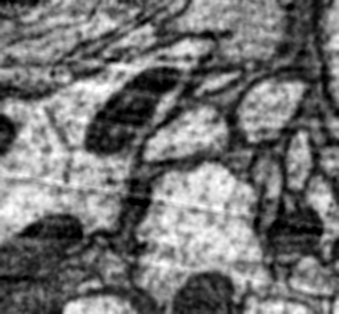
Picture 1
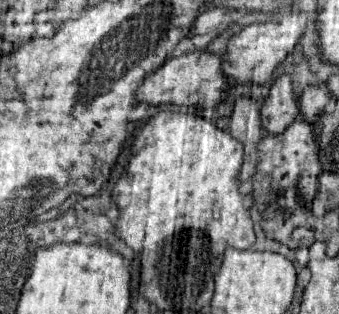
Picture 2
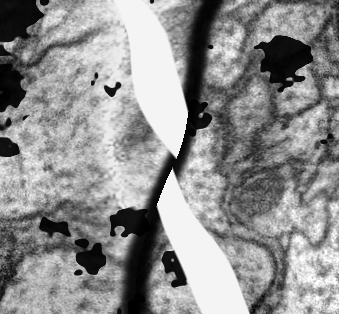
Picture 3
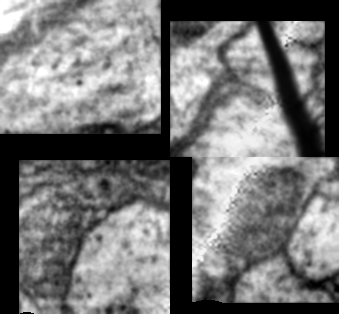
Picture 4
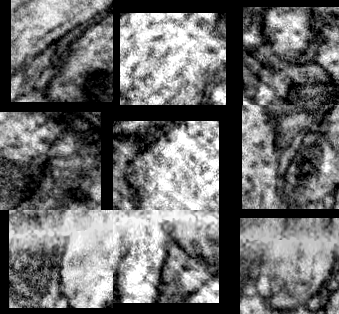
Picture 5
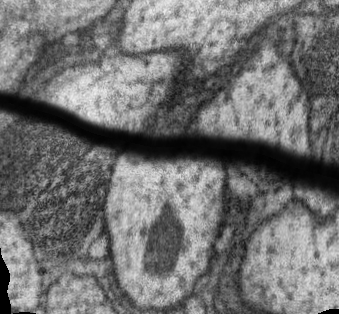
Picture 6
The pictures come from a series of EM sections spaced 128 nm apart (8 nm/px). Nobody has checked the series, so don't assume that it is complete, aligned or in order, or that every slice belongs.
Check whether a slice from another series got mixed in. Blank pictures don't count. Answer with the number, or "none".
none

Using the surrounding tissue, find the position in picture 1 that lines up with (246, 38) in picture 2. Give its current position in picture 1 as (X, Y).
(276, 80)

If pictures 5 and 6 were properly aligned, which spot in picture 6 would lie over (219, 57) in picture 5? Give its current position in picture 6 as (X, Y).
(256, 21)

